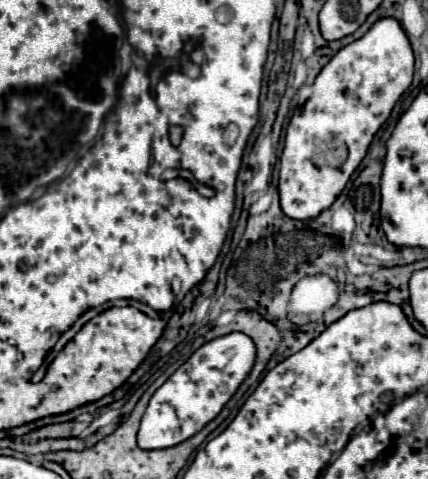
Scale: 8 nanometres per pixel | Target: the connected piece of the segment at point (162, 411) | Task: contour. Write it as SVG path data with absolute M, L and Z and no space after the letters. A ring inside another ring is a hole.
M228 333L202 345L176 373L152 395L138 429L138 447L146 451L174 447L210 423L236 393L254 365L256 349L244 333Z

